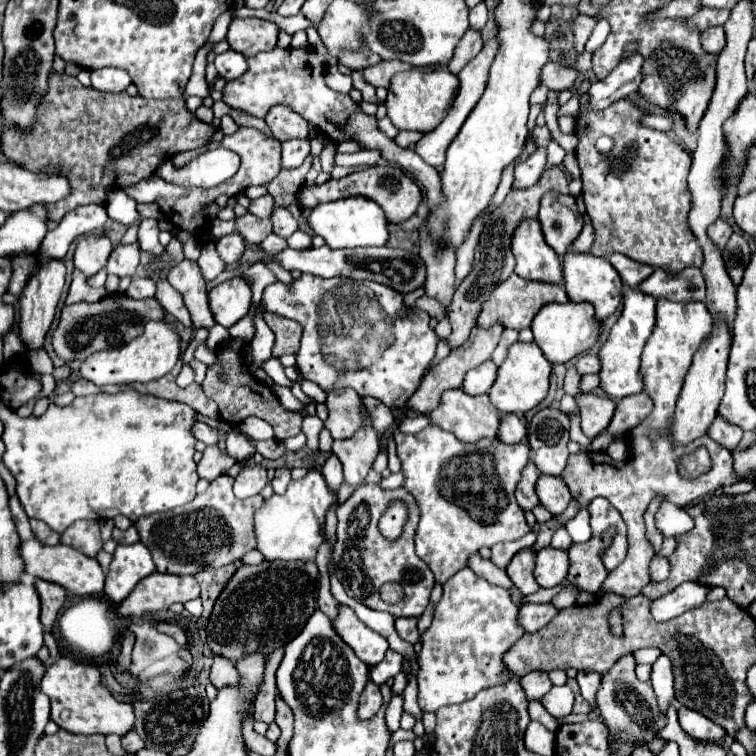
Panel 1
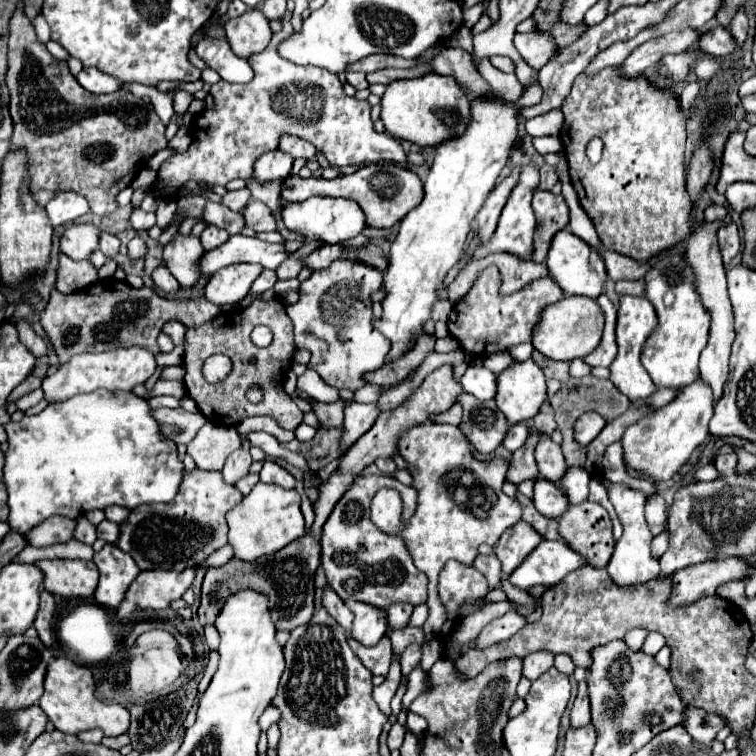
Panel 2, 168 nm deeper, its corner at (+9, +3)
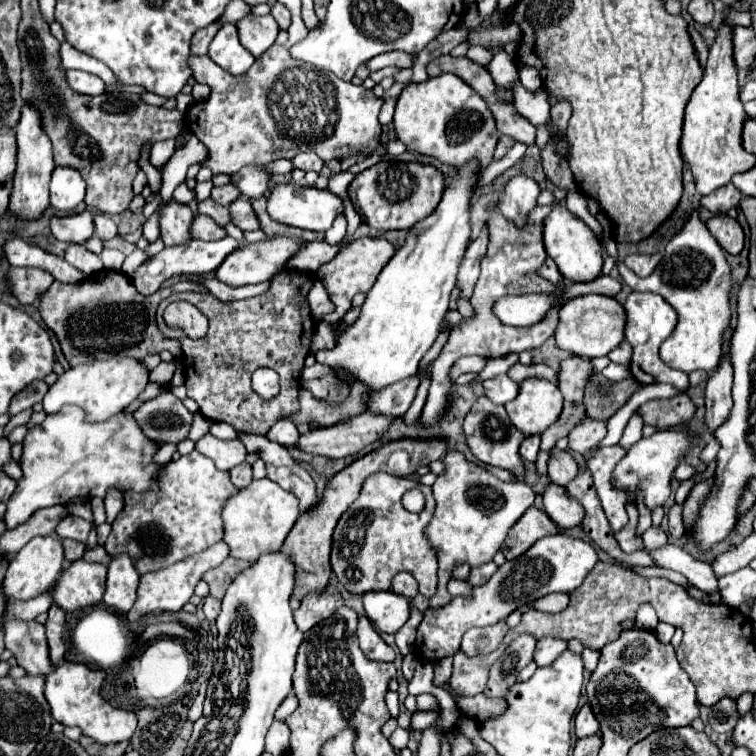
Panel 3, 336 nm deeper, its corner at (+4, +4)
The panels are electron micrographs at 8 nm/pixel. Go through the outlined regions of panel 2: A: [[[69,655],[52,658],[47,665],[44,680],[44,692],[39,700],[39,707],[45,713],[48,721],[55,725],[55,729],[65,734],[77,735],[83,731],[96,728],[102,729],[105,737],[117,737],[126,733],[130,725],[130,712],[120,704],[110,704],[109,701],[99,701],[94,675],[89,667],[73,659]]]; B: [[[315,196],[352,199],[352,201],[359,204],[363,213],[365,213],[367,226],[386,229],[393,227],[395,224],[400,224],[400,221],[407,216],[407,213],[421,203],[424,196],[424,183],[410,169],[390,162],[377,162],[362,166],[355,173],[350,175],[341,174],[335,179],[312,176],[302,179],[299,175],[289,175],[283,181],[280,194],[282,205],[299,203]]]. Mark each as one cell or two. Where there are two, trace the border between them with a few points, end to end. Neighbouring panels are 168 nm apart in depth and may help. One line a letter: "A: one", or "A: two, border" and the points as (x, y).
A: one
B: one

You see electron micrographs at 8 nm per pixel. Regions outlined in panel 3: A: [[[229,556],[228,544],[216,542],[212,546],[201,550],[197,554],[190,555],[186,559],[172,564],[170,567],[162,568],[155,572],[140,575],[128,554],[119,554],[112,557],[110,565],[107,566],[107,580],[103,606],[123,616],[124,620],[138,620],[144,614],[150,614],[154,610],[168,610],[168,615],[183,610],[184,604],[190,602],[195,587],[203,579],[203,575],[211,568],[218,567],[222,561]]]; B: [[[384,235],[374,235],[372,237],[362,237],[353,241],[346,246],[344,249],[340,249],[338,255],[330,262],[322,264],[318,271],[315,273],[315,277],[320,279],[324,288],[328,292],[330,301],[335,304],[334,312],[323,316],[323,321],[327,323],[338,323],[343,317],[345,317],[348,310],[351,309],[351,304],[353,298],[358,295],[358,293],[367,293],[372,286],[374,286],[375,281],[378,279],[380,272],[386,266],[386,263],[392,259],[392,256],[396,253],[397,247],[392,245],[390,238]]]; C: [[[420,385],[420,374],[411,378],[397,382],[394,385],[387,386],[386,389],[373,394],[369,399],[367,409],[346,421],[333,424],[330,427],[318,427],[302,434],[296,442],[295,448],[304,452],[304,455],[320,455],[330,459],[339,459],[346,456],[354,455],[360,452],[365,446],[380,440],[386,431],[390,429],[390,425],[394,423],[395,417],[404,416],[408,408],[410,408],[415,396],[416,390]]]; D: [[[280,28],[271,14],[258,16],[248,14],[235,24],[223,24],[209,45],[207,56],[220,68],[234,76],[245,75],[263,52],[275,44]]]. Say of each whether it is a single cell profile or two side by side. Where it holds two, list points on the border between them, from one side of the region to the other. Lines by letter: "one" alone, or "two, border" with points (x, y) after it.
A: two, border (140, 575), (135, 602), (123, 616)
B: one
C: two, border (366, 409), (380, 413), (394, 417)
D: two, border (236, 25), (240, 43), (255, 58)

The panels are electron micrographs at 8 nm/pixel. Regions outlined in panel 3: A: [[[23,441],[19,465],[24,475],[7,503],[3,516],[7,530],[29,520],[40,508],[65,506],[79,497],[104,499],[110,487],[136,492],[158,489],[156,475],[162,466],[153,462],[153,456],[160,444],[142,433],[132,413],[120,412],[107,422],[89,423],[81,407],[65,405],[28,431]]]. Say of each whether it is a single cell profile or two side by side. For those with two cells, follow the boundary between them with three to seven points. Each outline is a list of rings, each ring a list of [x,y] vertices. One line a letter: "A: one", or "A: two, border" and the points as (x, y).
A: one

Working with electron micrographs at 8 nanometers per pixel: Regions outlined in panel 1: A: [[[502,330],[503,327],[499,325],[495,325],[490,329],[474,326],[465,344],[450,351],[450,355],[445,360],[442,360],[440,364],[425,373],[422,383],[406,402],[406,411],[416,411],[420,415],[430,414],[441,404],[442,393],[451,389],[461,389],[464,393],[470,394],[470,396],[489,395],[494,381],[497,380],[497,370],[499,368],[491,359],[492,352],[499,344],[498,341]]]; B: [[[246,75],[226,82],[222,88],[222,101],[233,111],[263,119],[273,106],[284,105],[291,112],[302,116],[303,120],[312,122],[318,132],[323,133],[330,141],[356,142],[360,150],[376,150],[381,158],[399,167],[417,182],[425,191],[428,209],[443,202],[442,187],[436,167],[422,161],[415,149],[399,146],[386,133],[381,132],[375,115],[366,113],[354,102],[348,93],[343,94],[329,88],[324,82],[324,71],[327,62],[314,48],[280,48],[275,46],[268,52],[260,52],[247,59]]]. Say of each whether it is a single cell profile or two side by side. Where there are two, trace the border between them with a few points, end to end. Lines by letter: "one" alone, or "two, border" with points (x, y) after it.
A: two, border (490, 359), (486, 359), (470, 369), (465, 374), (460, 386), (461, 388)
B: one

